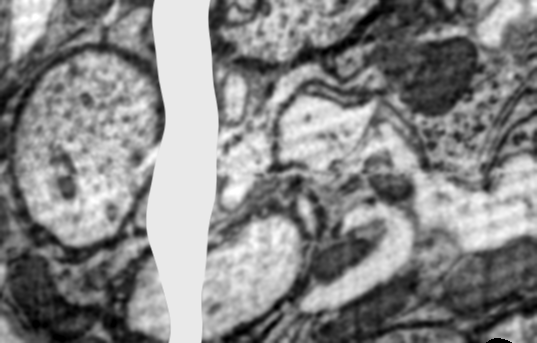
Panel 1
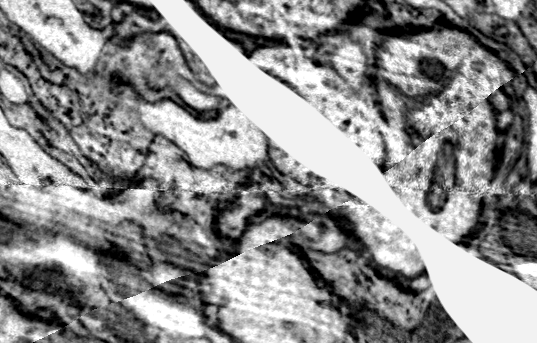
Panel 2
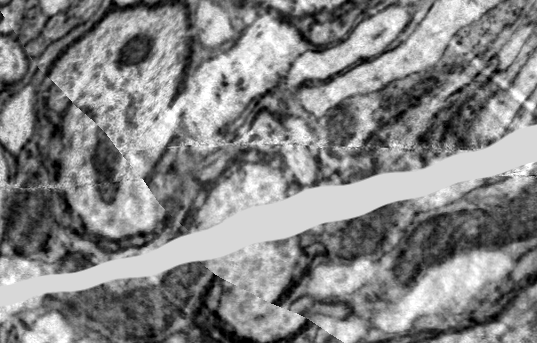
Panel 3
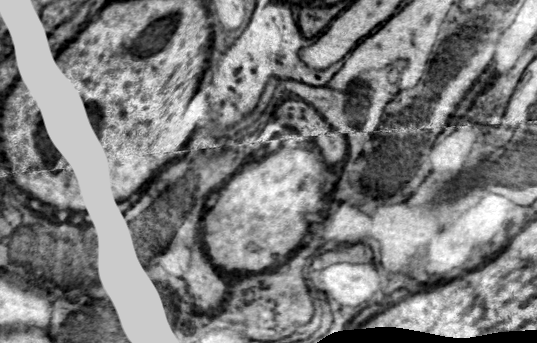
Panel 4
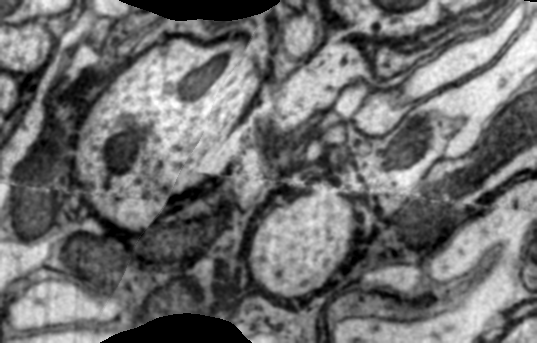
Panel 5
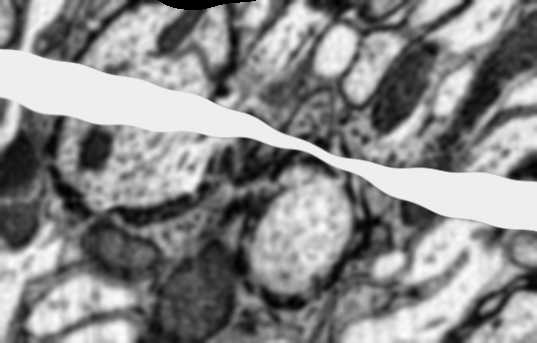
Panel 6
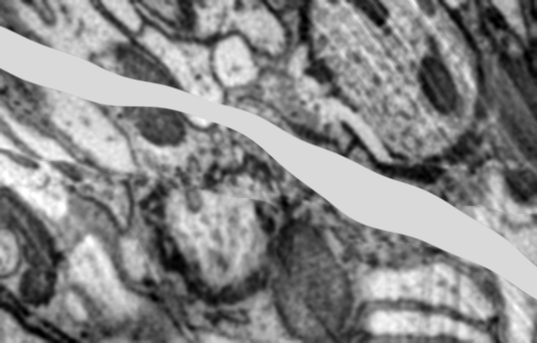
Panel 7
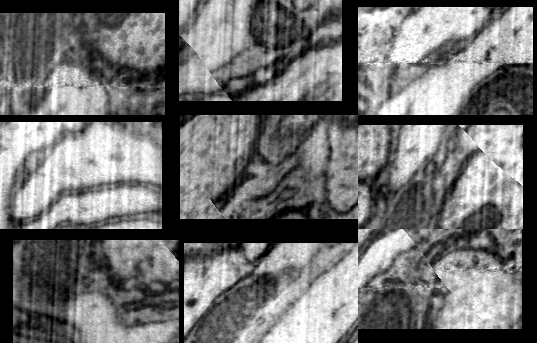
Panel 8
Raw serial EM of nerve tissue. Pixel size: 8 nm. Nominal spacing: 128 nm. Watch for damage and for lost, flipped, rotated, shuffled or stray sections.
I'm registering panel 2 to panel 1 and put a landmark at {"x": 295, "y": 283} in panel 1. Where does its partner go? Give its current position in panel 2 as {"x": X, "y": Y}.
{"x": 224, "y": 317}

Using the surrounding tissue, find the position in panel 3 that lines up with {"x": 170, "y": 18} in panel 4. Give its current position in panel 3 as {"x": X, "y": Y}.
{"x": 161, "y": 19}

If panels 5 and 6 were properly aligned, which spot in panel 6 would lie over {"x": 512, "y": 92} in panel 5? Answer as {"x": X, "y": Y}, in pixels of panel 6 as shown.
{"x": 490, "y": 34}

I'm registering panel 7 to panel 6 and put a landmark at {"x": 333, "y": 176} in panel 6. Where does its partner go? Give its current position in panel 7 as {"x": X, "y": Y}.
{"x": 227, "y": 184}

